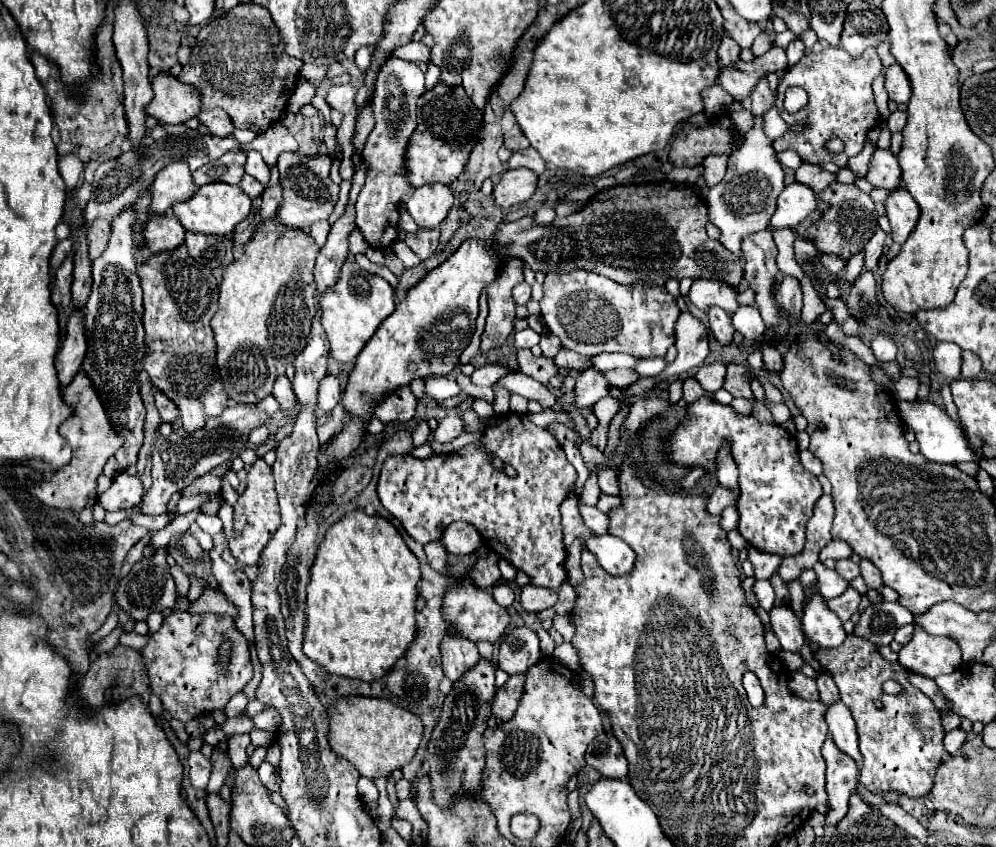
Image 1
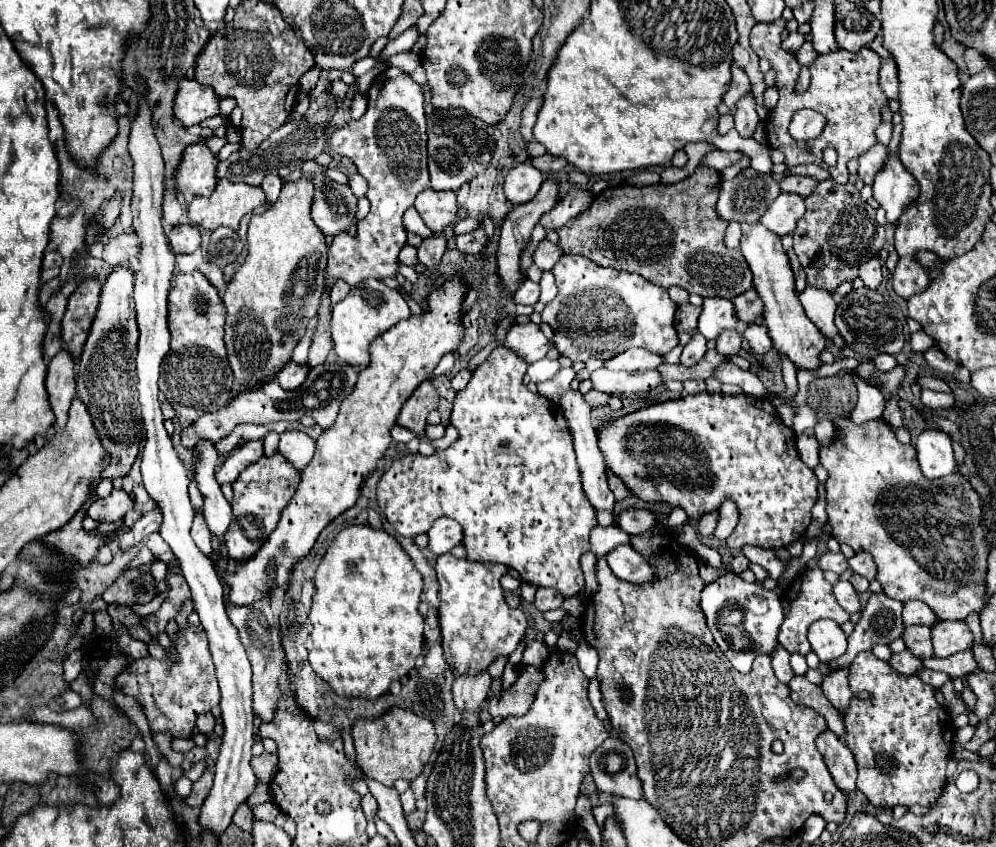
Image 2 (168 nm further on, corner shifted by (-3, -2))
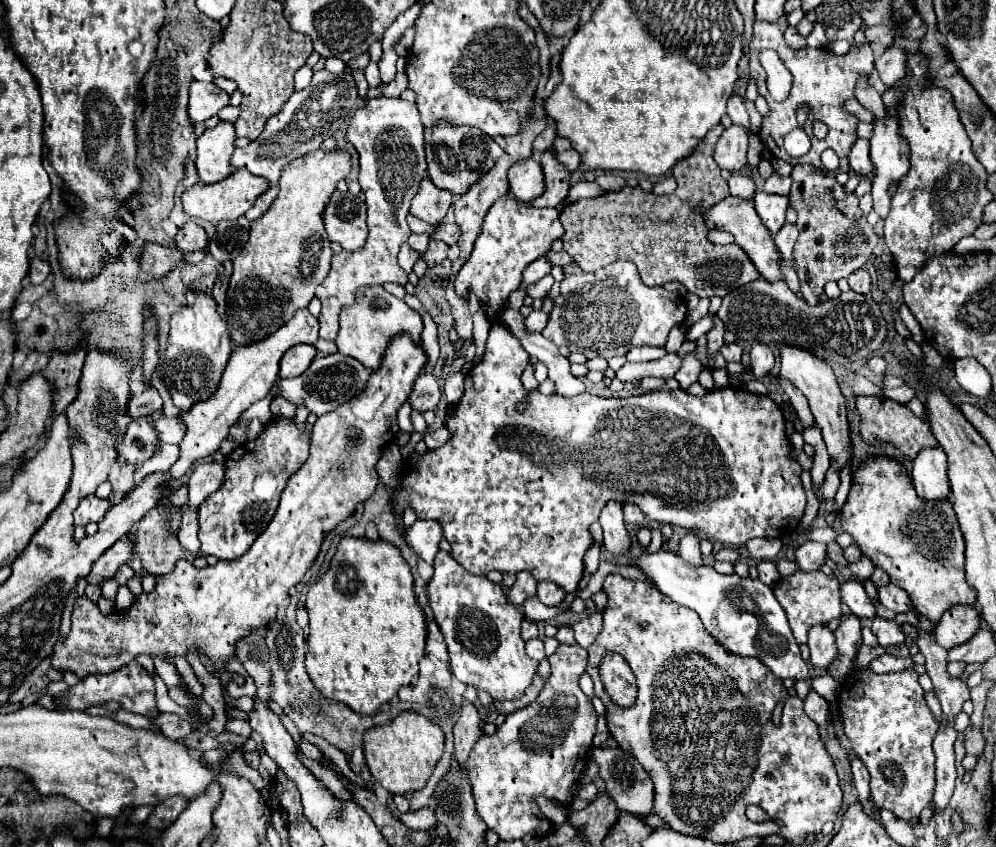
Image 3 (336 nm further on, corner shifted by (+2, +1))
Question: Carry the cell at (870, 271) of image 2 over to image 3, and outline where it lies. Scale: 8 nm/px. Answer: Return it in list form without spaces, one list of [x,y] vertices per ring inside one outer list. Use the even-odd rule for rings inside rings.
[[[866,269],[854,271],[854,273],[848,277],[848,283],[850,283],[852,291],[856,291],[856,293],[862,293],[862,295],[870,293],[870,273],[868,273]]]

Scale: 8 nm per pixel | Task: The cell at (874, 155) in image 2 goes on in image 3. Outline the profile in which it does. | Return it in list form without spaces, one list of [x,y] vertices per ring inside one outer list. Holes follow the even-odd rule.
[[[858,139],[850,151],[850,167],[854,169],[856,175],[864,177],[868,173],[872,173],[872,165],[870,165],[870,141],[868,139]]]

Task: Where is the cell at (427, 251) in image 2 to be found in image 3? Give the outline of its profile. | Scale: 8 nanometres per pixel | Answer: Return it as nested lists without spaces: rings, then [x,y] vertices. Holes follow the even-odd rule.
[[[430,239],[430,243],[428,243],[428,249],[426,249],[426,253],[422,255],[422,259],[428,263],[428,267],[440,265],[440,263],[442,263],[446,257],[448,257],[448,245],[446,245],[444,241]]]

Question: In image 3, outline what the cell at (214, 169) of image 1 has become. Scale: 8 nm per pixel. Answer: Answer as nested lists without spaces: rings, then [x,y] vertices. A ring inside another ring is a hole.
[[[326,69],[316,71],[312,83],[304,91],[292,93],[292,97],[286,101],[282,111],[268,119],[264,131],[256,141],[246,145],[244,149],[234,151],[230,165],[234,169],[246,169],[252,175],[260,175],[270,183],[278,183],[280,173],[286,165],[290,165],[294,159],[310,151],[316,151],[324,139],[332,137],[334,131],[340,129],[340,125],[354,111],[356,101],[358,101],[358,93],[350,69],[344,75],[334,75]]]

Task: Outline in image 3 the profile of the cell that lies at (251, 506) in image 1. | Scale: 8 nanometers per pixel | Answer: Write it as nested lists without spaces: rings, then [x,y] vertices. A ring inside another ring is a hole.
[[[272,419],[262,435],[242,443],[226,457],[224,485],[200,505],[202,553],[218,559],[238,559],[268,527],[288,479],[308,457],[310,433],[294,427],[292,419]]]

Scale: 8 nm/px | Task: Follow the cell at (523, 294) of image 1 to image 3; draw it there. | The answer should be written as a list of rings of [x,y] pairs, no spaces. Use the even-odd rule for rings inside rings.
[[[546,275],[546,277],[540,279],[538,283],[528,285],[528,287],[526,287],[526,295],[530,295],[532,299],[544,299],[546,293],[550,291],[552,283],[554,283],[554,277],[552,277],[552,275]]]

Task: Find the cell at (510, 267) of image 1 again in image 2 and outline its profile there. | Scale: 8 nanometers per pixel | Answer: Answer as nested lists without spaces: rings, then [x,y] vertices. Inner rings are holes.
[[[547,176],[545,178],[545,182],[543,182],[543,186],[541,186],[541,190],[539,190],[539,194],[531,200],[531,202],[527,202],[527,204],[523,204],[523,206],[515,206],[509,214],[507,214],[507,218],[503,220],[503,226],[501,226],[501,238],[499,238],[499,250],[497,250],[497,270],[499,270],[499,276],[503,278],[501,280],[501,284],[503,284],[503,288],[505,290],[509,290],[511,294],[519,288],[519,284],[523,282],[523,274],[521,274],[521,270],[519,270],[519,256],[521,256],[521,252],[523,252],[523,248],[527,246],[527,242],[529,242],[529,238],[531,238],[531,230],[535,228],[535,224],[537,224],[537,220],[545,214],[545,212],[549,212],[557,202],[559,202],[559,182],[553,178],[553,176]]]

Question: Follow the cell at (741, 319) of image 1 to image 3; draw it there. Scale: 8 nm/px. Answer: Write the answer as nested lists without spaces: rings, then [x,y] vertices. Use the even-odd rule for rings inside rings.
[[[756,343],[750,349],[750,363],[752,363],[752,373],[754,377],[764,377],[772,365],[774,365],[774,353],[768,345]]]

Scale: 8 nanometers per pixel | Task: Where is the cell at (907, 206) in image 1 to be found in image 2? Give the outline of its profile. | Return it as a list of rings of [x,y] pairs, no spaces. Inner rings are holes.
[[[889,152],[887,164],[883,164],[879,176],[875,176],[873,182],[873,198],[887,212],[887,220],[895,224],[903,210],[907,208],[907,204],[917,200],[917,196],[919,196],[917,180],[905,170],[905,166],[899,160],[899,154]]]

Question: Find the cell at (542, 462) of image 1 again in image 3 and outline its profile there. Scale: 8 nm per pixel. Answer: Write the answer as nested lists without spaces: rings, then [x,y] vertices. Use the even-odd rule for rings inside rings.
[[[508,195],[500,197],[488,211],[484,225],[482,225],[482,233],[476,239],[474,251],[470,255],[470,259],[466,261],[466,265],[460,269],[460,273],[456,275],[454,287],[456,293],[462,297],[468,297],[470,293],[474,293],[482,303],[484,309],[488,313],[488,319],[492,321],[490,327],[490,335],[488,335],[488,343],[486,343],[486,351],[484,357],[480,359],[480,363],[476,363],[464,379],[464,395],[450,407],[448,415],[446,415],[446,427],[450,431],[450,439],[440,447],[440,449],[428,449],[426,453],[416,453],[412,451],[408,461],[404,461],[404,471],[400,477],[400,485],[394,491],[394,499],[390,501],[392,511],[394,513],[404,513],[404,509],[412,507],[418,519],[436,519],[442,523],[444,527],[444,537],[448,539],[448,543],[452,545],[452,557],[462,563],[470,573],[474,575],[486,575],[492,569],[498,569],[502,573],[520,573],[520,571],[528,571],[536,581],[552,581],[556,585],[560,585],[564,591],[574,593],[578,589],[578,583],[582,579],[584,573],[584,553],[586,549],[592,545],[592,535],[588,531],[590,523],[594,523],[598,519],[598,513],[602,511],[602,505],[606,505],[606,501],[614,499],[618,503],[636,503],[642,513],[650,519],[650,521],[658,521],[658,523],[670,523],[670,525],[680,525],[686,529],[702,529],[706,531],[710,537],[716,537],[716,541],[730,545],[730,547],[744,547],[750,539],[754,537],[786,537],[790,533],[794,533],[798,529],[798,523],[804,515],[804,507],[806,507],[806,491],[802,487],[800,481],[800,465],[796,461],[788,459],[788,449],[790,443],[784,435],[784,417],[780,407],[766,395],[754,395],[746,389],[740,387],[724,387],[724,389],[712,389],[702,397],[696,395],[688,395],[682,389],[676,391],[652,391],[646,395],[638,395],[638,397],[628,397],[628,399],[604,399],[604,397],[596,397],[590,393],[582,393],[578,397],[566,399],[566,397],[558,397],[558,395],[542,395],[540,391],[526,391],[520,375],[530,360],[530,355],[523,348],[518,337],[514,337],[510,333],[510,329],[506,329],[504,325],[500,325],[502,321],[498,319],[498,313],[504,309],[504,303],[508,299],[508,295],[518,289],[518,285],[522,283],[522,271],[528,263],[532,263],[534,259],[538,259],[540,255],[544,255],[546,251],[550,251],[550,245],[554,239],[560,239],[564,235],[564,227],[558,219],[560,211],[554,207],[546,207],[546,209],[536,209],[530,207],[528,203],[520,203]],[[520,403],[526,403],[526,409],[518,409]]]

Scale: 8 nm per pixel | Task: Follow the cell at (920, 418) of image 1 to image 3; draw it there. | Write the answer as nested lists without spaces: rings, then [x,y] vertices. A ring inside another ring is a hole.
[[[926,447],[916,455],[912,481],[922,499],[946,499],[950,495],[946,453],[942,447]]]

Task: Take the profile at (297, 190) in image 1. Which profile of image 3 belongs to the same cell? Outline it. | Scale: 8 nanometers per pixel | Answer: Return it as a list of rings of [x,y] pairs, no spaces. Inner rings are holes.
[[[334,191],[324,209],[324,227],[330,241],[340,243],[346,251],[360,249],[366,241],[366,203],[350,193]]]

